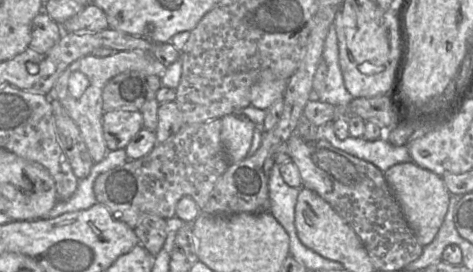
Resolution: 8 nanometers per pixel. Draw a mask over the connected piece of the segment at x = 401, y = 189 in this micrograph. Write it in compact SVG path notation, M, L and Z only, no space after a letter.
M413 161L396 164L387 169L384 175L418 243L422 247L430 244L436 237L449 206L451 194L442 178Z

